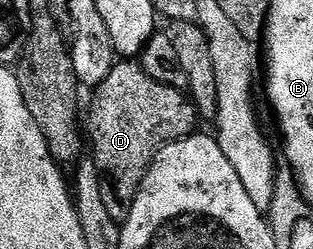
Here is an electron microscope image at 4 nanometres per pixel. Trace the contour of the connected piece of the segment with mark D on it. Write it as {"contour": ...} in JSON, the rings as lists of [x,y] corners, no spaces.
{"contour":[[[136,60],[117,61],[110,76],[106,76],[106,80],[102,80],[102,84],[95,87],[93,94],[96,95],[92,98],[92,107],[89,110],[87,107],[86,110],[86,134],[87,137],[88,134],[92,137],[90,158],[100,173],[102,201],[105,202],[112,219],[122,224],[130,216],[130,208],[138,196],[142,180],[157,152],[163,146],[177,142],[180,138],[189,137],[197,129],[198,115],[191,97],[185,91],[170,88],[166,84],[158,84],[158,80],[146,76],[146,72]]]}

